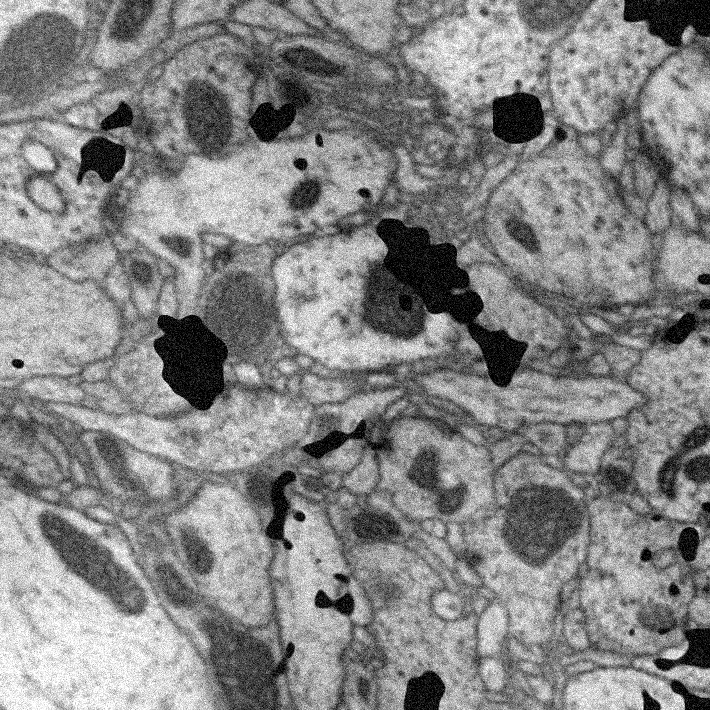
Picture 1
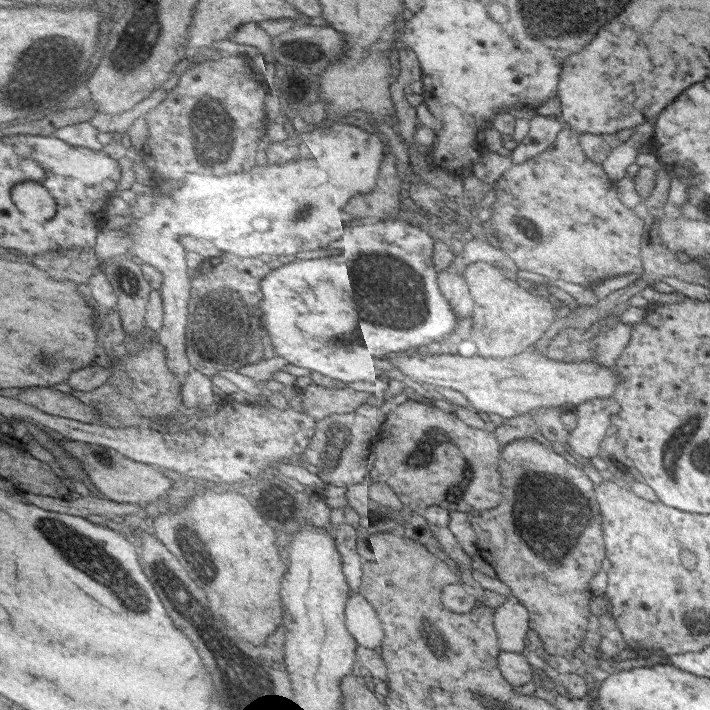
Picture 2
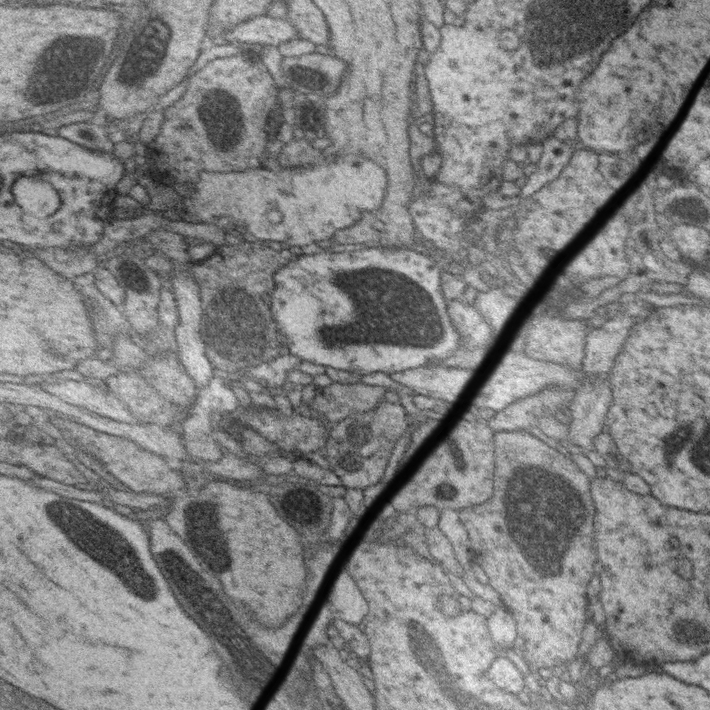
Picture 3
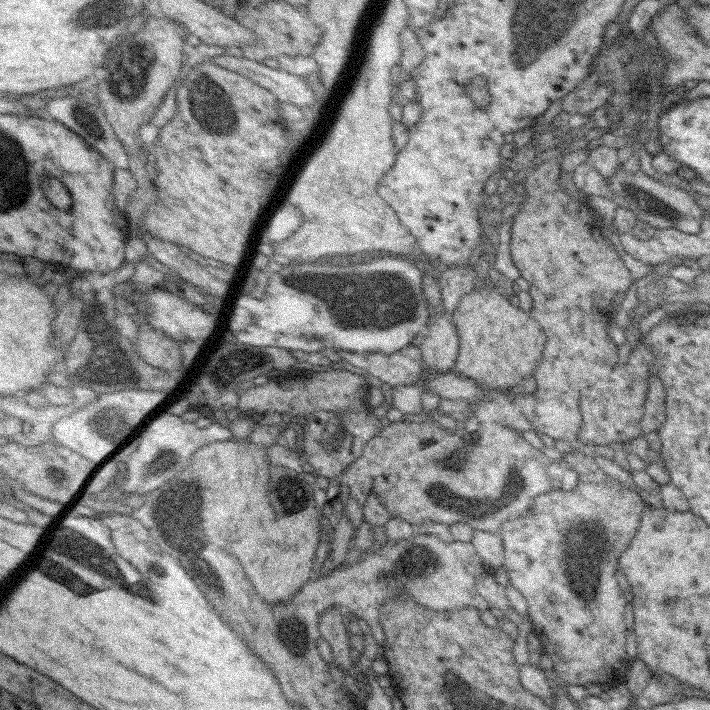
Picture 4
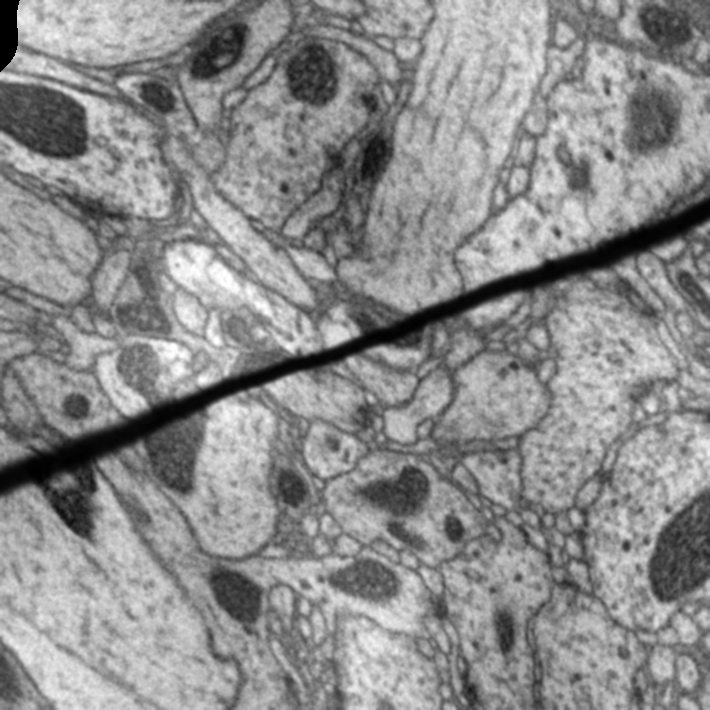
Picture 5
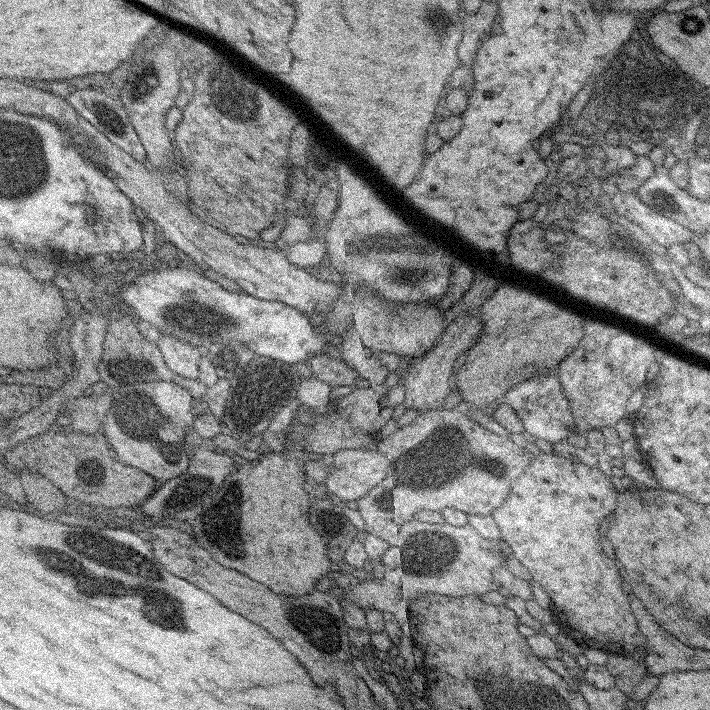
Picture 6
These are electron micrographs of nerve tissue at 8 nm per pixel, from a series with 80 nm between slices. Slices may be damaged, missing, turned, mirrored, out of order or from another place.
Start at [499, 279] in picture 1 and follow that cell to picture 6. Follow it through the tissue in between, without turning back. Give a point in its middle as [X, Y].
[529, 331]

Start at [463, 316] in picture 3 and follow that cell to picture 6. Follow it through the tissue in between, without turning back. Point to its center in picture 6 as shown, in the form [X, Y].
[429, 383]

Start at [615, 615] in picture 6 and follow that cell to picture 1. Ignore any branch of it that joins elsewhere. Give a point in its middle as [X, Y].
[533, 546]

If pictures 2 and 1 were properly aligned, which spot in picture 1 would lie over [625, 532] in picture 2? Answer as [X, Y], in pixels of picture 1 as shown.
[610, 541]

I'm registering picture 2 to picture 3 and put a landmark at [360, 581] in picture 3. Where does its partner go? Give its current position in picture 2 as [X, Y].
[380, 605]

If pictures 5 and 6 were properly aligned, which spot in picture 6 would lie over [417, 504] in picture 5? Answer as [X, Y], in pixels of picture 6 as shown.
[448, 459]

